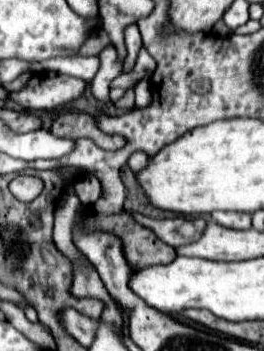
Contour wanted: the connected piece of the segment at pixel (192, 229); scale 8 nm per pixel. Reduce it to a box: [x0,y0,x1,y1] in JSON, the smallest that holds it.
[133,215,207,247]

